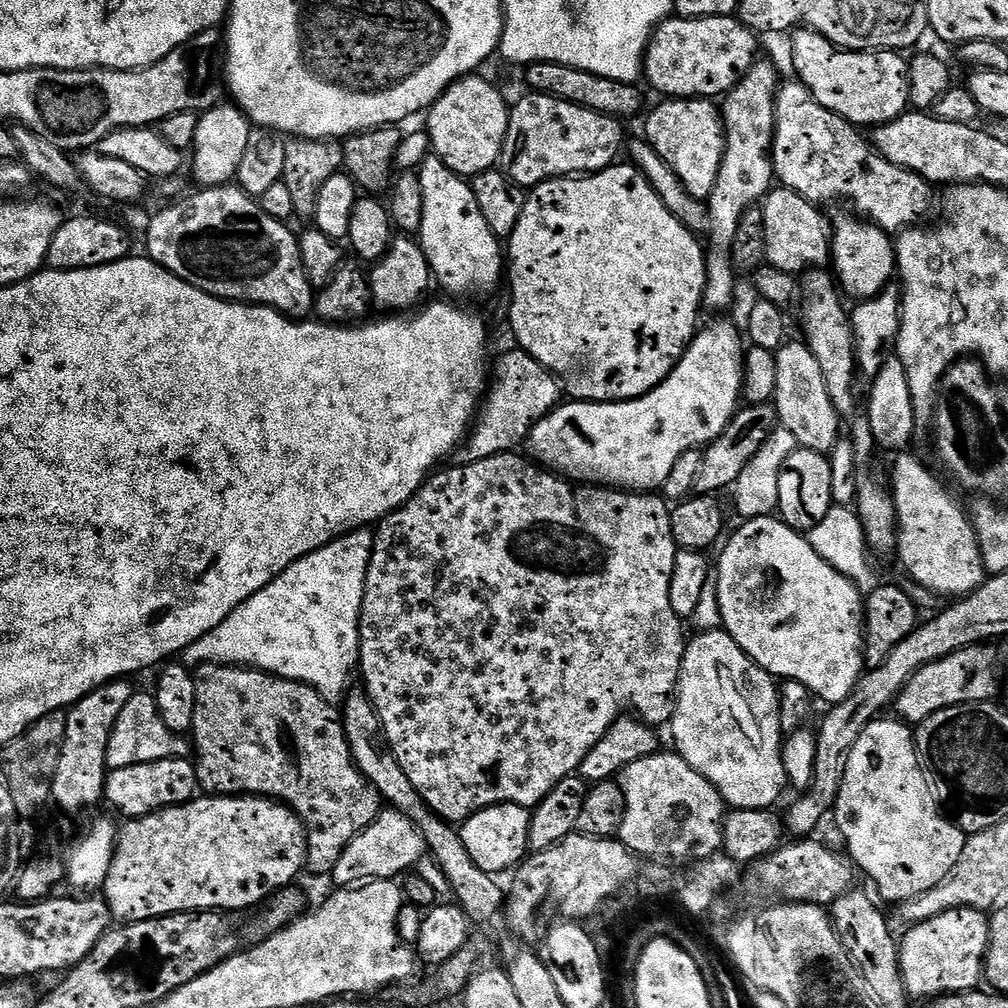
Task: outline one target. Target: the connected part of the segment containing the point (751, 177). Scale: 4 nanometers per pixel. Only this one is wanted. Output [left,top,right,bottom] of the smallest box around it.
[703,58,782,314]

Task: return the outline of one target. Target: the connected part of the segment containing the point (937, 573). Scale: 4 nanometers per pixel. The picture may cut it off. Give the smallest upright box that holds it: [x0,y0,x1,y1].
[890,451,986,598]

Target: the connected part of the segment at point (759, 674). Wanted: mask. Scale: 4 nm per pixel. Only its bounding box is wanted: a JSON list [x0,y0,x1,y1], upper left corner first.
[670,630,789,809]

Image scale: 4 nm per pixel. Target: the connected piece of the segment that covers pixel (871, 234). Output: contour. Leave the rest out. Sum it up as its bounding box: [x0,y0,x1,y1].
[830,216,897,298]

